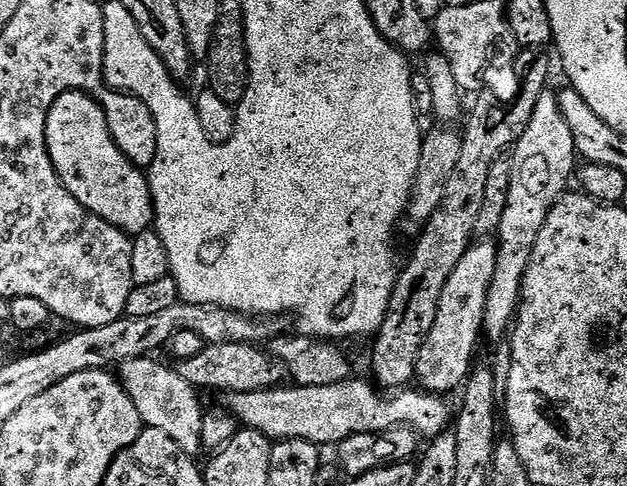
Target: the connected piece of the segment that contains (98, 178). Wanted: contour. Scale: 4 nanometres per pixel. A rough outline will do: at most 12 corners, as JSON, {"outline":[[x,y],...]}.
{"outline":[[91,94],[60,95],[46,150],[64,187],[127,235],[154,223],[147,174]]}

